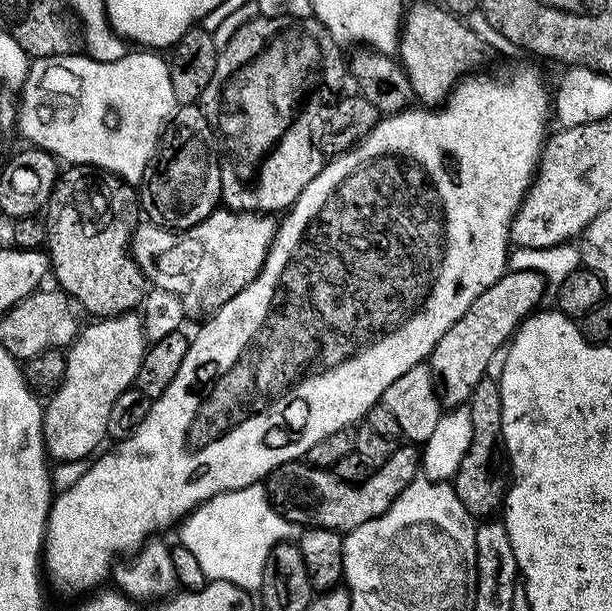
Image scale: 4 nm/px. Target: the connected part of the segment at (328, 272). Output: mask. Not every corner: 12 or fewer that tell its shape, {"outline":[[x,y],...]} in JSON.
{"outline":[[529,65],[382,116],[117,453],[54,496],[96,590],[356,426],[505,274]]}

